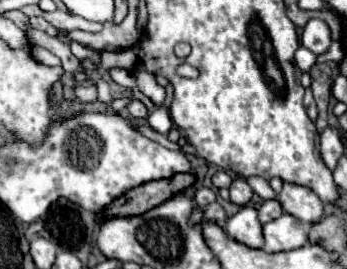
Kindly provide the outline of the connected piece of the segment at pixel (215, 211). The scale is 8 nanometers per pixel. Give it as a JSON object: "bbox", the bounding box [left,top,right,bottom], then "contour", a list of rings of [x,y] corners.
{"bbox":[203,202,225,226],"contour":[[[213,202],[213,204],[207,206],[203,220],[215,220],[219,226],[223,226],[223,222],[225,222],[225,210],[221,208],[219,202]]]}

